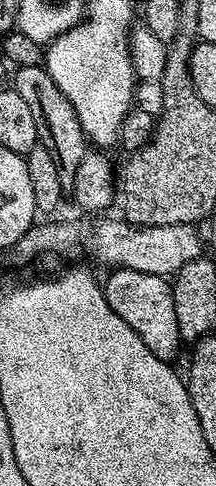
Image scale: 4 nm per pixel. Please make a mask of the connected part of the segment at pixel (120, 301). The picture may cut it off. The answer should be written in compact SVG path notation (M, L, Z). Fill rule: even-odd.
M126 267L110 270L108 274L109 280L103 283L107 305L111 305L111 309L139 333L143 345L147 345L155 357L173 361L183 340L179 333L179 317L175 317L175 297L170 280L163 275L139 273Z

